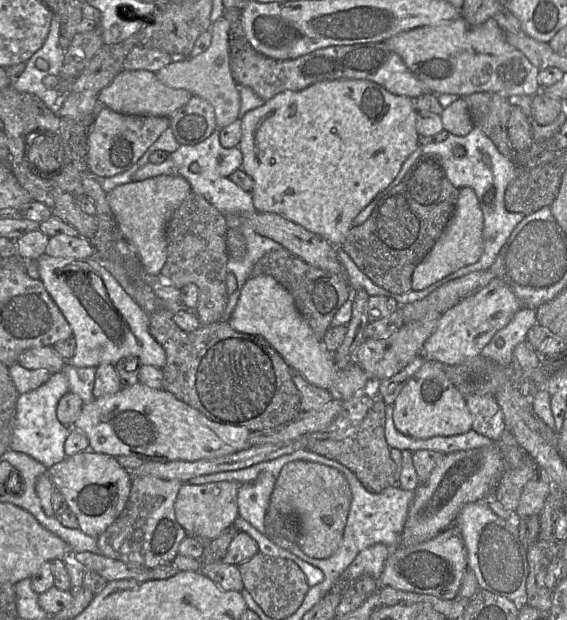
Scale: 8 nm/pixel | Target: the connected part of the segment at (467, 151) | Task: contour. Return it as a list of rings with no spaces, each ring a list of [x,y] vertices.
[[[474,126],[465,136],[457,136],[449,133],[445,140],[419,146],[417,149],[420,149],[420,155],[437,154],[440,156],[446,177],[452,185],[457,188],[470,187],[474,190],[483,213],[483,252],[475,263],[452,272],[421,291],[411,290],[404,294],[395,294],[374,284],[341,247],[334,246],[338,258],[344,267],[345,278],[351,290],[362,289],[365,290],[369,296],[390,297],[395,299],[400,306],[422,300],[435,289],[454,279],[474,271],[489,269],[495,262],[500,250],[510,237],[512,231],[525,217],[523,213],[511,213],[507,211],[504,201],[506,188],[519,174],[518,165],[514,162],[513,158],[508,158],[501,154],[494,142],[486,136],[479,127]]]

